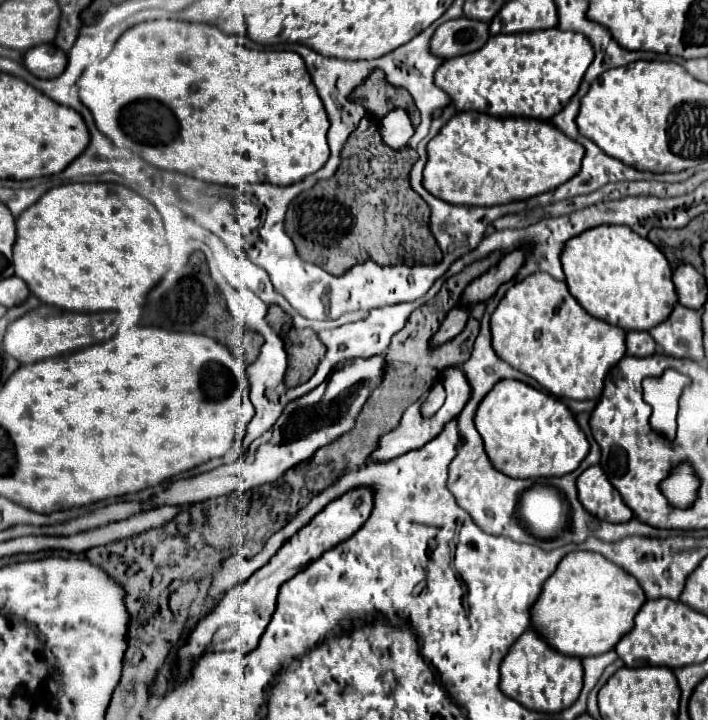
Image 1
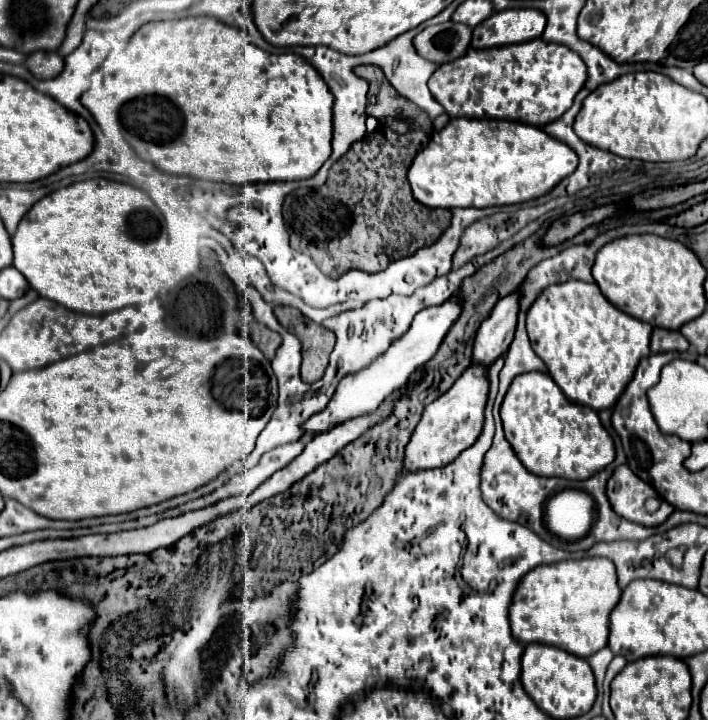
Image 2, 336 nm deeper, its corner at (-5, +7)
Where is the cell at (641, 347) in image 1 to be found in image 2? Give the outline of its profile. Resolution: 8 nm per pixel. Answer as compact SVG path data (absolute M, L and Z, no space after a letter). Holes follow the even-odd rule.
M655 327L653 333L651 333L651 353L685 351L687 347L689 347L689 343L687 343L687 339L679 331Z

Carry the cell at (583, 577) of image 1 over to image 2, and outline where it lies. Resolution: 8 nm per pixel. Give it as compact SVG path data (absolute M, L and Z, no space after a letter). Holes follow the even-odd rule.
M605 557L569 559L555 565L535 567L523 577L509 607L511 631L517 641L545 643L589 657L607 645L609 615L619 603L621 587L615 565Z

